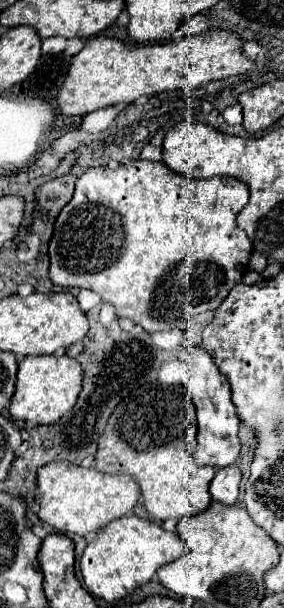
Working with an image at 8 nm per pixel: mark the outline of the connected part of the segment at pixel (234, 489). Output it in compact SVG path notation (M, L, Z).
M229 465L227 469L219 469L209 485L209 493L213 501L219 501L223 505L235 505L239 497L239 483L241 483L241 471L235 465Z

